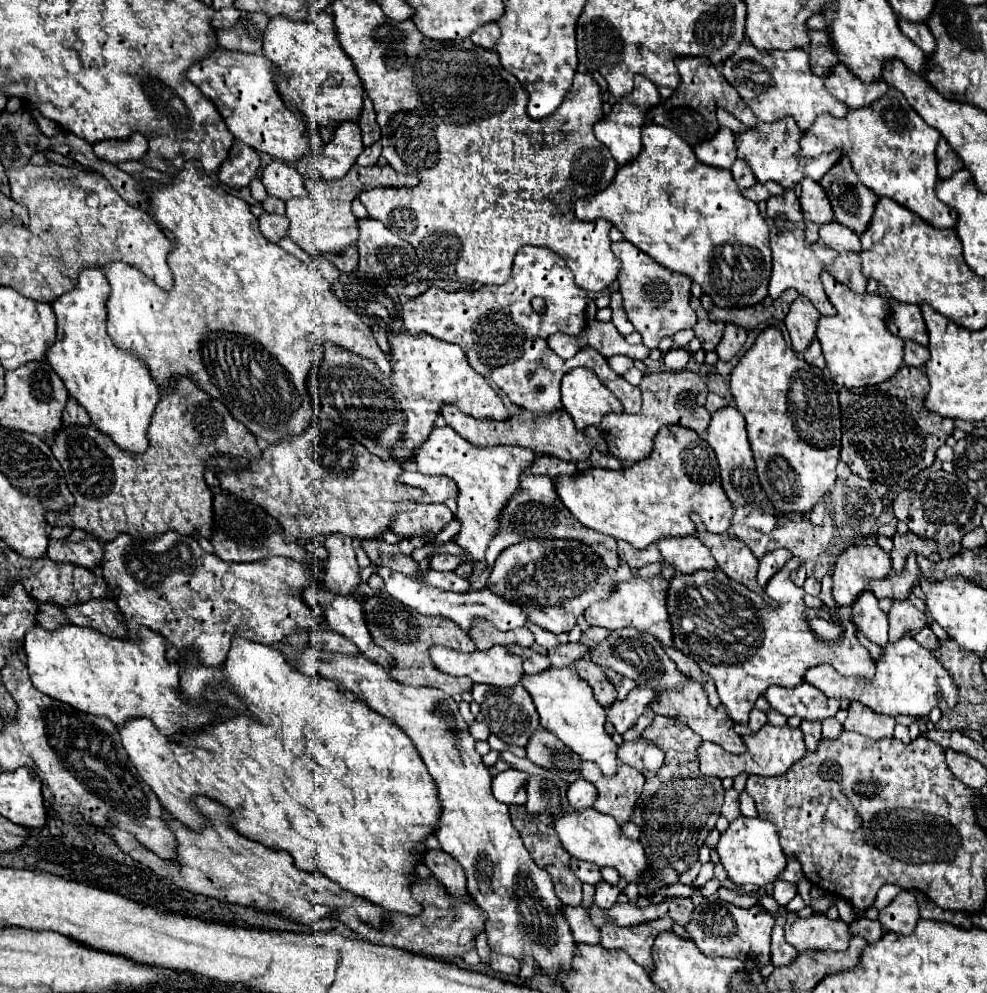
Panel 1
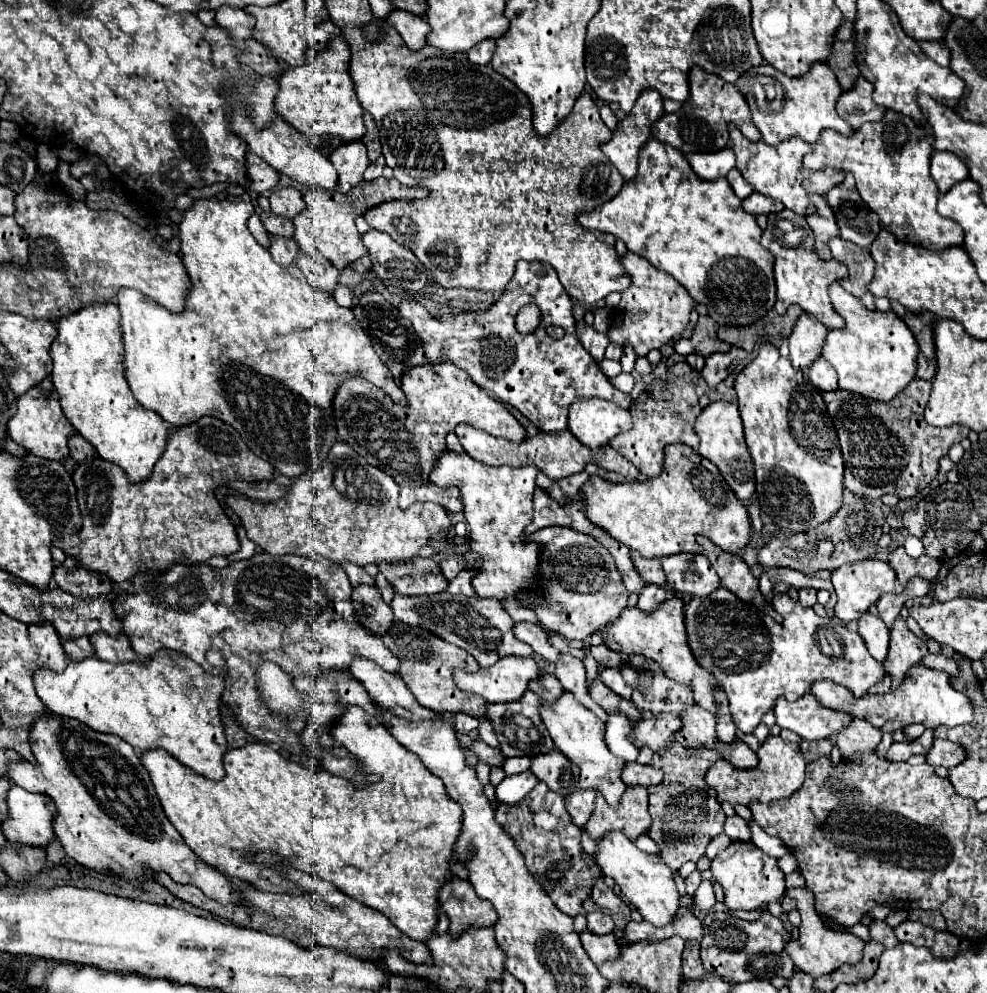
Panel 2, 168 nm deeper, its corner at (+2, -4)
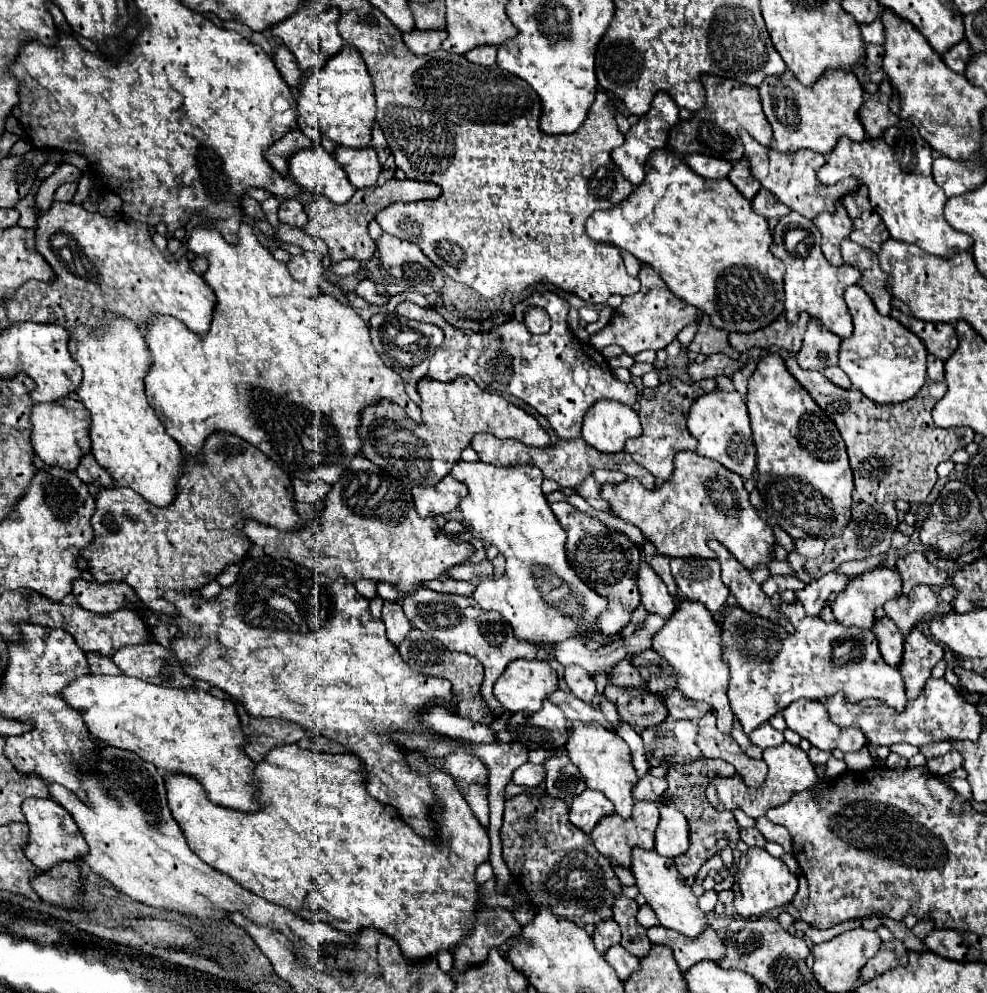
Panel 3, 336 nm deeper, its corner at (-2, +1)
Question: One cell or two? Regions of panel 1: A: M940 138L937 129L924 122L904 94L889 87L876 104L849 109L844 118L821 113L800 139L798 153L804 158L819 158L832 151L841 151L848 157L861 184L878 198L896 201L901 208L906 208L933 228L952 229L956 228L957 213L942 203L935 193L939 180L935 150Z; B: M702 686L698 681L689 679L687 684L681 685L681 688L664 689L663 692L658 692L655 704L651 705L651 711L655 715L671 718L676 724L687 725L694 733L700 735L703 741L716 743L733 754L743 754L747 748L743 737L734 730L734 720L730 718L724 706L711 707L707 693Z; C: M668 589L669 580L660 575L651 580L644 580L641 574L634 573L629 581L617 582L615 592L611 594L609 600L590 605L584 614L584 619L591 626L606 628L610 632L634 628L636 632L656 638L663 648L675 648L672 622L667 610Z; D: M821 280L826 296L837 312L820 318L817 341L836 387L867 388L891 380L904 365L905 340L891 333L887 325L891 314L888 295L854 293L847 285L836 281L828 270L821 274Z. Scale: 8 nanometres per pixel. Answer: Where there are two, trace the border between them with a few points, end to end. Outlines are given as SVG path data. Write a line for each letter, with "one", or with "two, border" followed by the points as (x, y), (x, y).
A: one
B: one
C: one
D: one

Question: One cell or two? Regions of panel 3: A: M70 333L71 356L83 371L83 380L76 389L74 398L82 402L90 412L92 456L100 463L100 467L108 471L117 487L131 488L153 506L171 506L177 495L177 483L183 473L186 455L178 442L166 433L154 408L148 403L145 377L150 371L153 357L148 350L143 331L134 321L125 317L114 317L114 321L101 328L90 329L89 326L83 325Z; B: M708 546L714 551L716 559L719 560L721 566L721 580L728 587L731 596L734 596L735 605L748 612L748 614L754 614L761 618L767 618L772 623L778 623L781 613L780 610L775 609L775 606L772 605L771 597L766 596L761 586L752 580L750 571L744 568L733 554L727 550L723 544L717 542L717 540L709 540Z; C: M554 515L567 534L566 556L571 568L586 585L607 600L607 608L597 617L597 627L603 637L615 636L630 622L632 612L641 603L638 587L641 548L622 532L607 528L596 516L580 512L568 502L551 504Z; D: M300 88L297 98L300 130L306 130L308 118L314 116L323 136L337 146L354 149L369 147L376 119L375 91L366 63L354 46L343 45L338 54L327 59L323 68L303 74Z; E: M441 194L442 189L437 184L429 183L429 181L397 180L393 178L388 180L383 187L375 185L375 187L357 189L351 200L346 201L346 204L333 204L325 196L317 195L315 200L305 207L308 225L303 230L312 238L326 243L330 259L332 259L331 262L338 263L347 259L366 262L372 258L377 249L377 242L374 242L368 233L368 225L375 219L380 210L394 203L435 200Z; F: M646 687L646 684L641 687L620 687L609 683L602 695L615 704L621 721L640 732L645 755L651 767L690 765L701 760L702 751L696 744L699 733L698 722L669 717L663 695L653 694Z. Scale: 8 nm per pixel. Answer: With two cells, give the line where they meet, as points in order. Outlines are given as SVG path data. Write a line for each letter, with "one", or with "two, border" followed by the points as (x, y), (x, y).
A: one
B: one
C: one
D: one
E: one
F: two, border (668, 717), (654, 725), (640, 732)

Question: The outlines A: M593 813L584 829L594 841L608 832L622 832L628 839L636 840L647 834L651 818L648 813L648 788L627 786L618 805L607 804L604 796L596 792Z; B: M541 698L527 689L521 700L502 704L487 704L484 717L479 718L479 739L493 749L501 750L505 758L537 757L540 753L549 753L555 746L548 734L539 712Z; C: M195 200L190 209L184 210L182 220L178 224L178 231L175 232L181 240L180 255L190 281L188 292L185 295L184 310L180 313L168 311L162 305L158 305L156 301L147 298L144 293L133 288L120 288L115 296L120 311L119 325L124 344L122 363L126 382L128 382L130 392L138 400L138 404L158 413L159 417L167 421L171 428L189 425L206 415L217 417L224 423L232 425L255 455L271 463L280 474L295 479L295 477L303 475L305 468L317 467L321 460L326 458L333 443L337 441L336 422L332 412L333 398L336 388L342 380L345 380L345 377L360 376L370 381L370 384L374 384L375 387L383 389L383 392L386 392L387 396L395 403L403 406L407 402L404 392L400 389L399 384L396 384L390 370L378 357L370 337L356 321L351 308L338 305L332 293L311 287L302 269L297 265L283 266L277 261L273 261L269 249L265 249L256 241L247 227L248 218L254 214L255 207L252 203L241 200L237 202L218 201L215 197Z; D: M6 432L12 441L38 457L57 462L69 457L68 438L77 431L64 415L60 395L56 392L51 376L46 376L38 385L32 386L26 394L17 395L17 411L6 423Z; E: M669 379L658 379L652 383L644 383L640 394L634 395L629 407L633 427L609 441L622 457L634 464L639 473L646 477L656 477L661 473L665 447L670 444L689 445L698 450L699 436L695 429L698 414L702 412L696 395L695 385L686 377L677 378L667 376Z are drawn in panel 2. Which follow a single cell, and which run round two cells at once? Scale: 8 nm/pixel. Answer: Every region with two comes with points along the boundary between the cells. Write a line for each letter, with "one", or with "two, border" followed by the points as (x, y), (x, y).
A: one
B: two, border (483, 717), (492, 727), (499, 743), (499, 748)
C: one
D: one
E: one

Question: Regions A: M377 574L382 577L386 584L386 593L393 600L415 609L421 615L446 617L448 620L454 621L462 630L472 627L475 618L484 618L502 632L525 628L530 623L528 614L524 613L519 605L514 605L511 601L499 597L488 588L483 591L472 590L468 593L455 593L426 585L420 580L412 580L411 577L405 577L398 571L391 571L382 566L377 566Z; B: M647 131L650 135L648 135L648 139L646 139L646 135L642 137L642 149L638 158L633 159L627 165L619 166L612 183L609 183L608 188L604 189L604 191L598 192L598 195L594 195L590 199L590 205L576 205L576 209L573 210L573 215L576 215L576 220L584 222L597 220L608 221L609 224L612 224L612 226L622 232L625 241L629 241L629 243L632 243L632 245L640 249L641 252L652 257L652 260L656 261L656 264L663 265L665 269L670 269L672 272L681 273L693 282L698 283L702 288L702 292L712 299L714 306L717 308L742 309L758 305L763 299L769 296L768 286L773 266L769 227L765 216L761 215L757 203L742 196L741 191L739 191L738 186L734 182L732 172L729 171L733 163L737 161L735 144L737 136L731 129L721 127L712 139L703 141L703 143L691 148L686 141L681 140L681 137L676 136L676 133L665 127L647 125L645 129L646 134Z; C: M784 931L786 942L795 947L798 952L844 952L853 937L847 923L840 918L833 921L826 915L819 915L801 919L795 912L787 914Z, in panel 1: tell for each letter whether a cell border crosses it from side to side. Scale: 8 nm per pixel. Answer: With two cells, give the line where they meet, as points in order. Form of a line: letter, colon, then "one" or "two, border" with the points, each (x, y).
A: one
B: two, border (693, 148), (693, 155), (701, 163), (728, 170)
C: one

